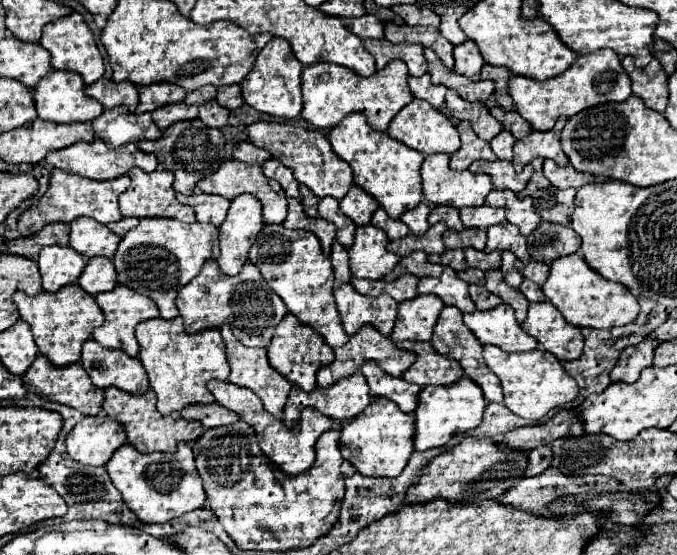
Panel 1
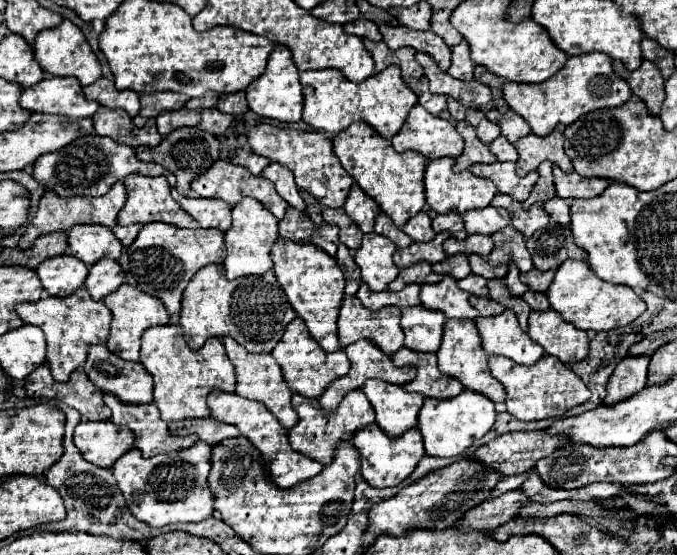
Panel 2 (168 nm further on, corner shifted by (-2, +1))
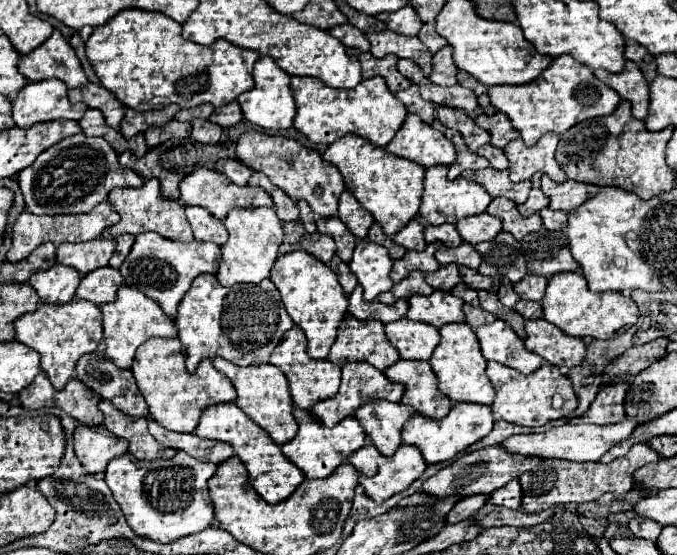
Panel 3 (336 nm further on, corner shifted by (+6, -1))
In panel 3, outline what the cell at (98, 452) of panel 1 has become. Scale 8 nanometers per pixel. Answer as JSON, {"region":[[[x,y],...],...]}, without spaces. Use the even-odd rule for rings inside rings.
{"region":[[[79,425],[73,433],[75,455],[89,473],[105,471],[107,463],[123,453],[127,453],[129,443],[125,439],[107,435],[99,429]]]}

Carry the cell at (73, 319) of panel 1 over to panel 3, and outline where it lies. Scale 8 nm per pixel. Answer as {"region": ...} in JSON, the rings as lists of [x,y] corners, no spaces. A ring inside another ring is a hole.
{"region":[[[81,299],[63,305],[41,303],[35,313],[17,319],[15,329],[17,341],[35,349],[41,355],[41,369],[51,379],[53,387],[61,391],[73,377],[79,357],[85,353],[93,353],[103,338],[102,312],[100,306]]]}

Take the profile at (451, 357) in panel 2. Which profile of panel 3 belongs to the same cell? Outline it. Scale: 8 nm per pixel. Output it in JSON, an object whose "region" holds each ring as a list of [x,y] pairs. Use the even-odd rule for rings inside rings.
{"region":[[[451,323],[439,329],[441,341],[431,357],[431,369],[439,379],[439,389],[453,401],[453,403],[483,403],[491,405],[495,399],[495,389],[485,375],[487,361],[479,351],[479,341],[473,329],[467,323]]]}

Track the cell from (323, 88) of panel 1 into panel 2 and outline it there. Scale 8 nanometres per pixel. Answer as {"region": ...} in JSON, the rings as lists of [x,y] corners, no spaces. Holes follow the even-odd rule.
{"region":[[[387,67],[381,73],[371,75],[363,83],[351,83],[337,69],[317,69],[301,73],[303,85],[303,121],[313,129],[323,129],[327,133],[339,133],[355,121],[369,123],[381,137],[391,139],[407,119],[407,113],[417,103],[417,95],[401,79],[401,69]]]}

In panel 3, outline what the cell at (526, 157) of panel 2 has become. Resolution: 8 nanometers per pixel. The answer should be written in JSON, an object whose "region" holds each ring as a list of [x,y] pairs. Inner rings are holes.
{"region":[[[557,133],[543,135],[543,139],[533,147],[527,147],[523,143],[523,139],[515,139],[515,141],[507,143],[503,151],[509,159],[509,177],[511,177],[511,181],[519,183],[519,181],[531,179],[533,173],[545,173],[553,181],[563,183],[567,179],[567,175],[563,173],[563,169],[555,161],[557,143],[559,143]]]}

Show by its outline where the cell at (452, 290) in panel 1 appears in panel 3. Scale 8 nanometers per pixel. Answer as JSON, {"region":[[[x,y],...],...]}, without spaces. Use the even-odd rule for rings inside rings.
{"region":[[[433,291],[429,297],[413,295],[409,297],[407,319],[421,321],[437,329],[441,329],[447,323],[463,323],[463,299],[457,299],[447,291]]]}

